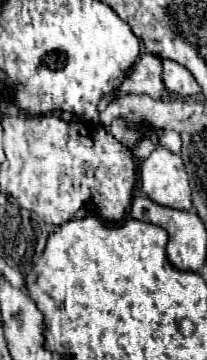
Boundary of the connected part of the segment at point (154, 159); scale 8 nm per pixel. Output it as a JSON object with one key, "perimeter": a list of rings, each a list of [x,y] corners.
{"perimeter":[[[158,147],[140,165],[140,187],[158,205],[190,209],[190,185],[180,155]]]}

